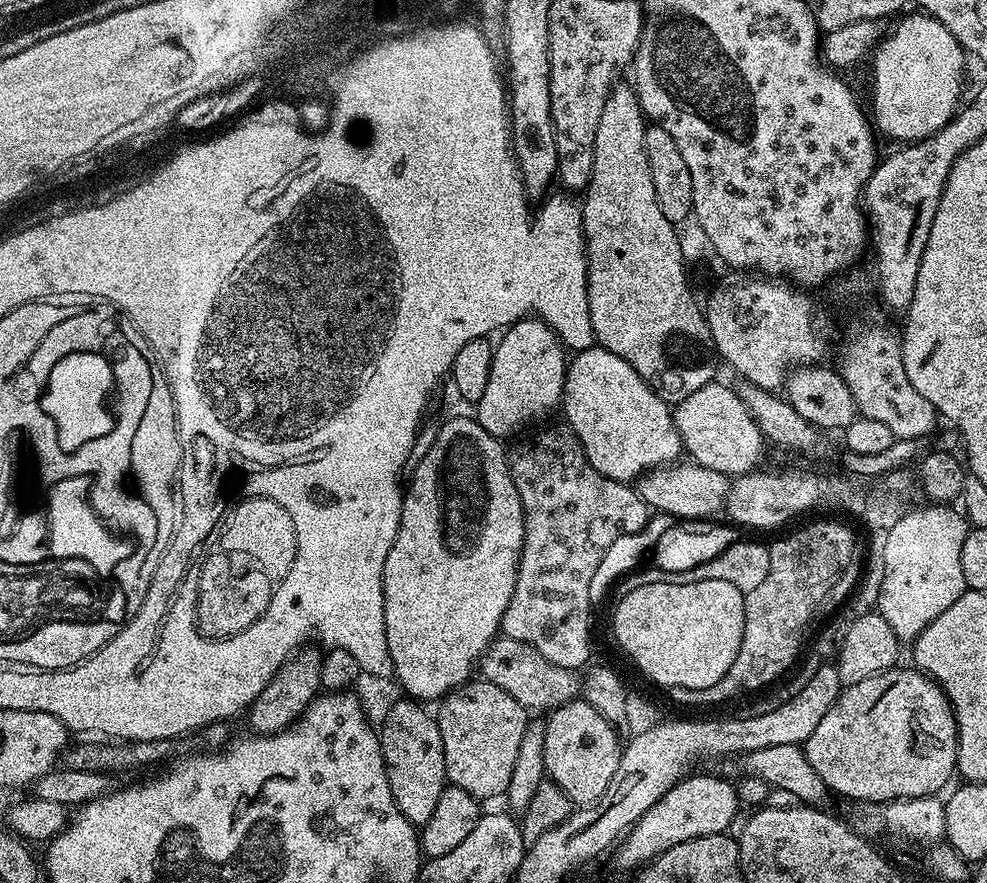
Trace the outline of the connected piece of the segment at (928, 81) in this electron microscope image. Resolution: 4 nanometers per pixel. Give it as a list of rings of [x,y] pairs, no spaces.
[[[905,15],[900,18],[905,20],[897,19],[896,29],[881,39],[870,56],[870,120],[881,137],[900,140],[896,142],[925,140],[945,128],[961,107],[960,95],[964,92],[963,46],[933,16],[916,15],[920,16]]]

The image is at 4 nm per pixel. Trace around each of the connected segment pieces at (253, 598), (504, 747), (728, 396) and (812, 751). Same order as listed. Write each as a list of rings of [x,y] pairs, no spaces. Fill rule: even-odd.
[[[212,556],[208,564],[204,564],[204,576],[200,576],[200,620],[204,620],[204,628],[208,632],[236,632],[236,628],[244,628],[248,620],[256,620],[260,616],[260,608],[270,604],[268,600],[268,580],[260,576],[260,572],[252,572],[252,568],[244,568],[240,560],[228,560],[228,556]]]
[[[483,678],[461,684],[439,701],[438,708],[440,713],[437,711],[434,719],[442,734],[447,783],[466,790],[481,802],[491,796],[503,797],[517,761],[518,746],[530,725],[529,713],[506,690]]]
[[[719,382],[702,386],[702,390],[675,405],[674,419],[683,451],[687,455],[689,452],[695,463],[718,470],[729,478],[755,472],[761,467],[766,441],[735,387],[727,388]]]
[[[907,667],[889,668],[876,676],[862,678],[862,682],[847,685],[834,706],[826,710],[814,734],[810,734],[808,741],[802,745],[810,766],[814,766],[829,793],[837,792],[848,800],[883,806],[891,800],[936,796],[954,776],[958,730],[952,703],[936,681],[915,667]]]

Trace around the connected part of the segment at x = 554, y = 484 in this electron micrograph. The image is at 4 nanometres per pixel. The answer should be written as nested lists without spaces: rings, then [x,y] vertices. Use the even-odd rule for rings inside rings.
[[[567,427],[544,428],[533,436],[527,436],[520,438],[525,440],[517,439],[517,444],[506,452],[508,469],[524,511],[524,545],[520,551],[514,594],[502,614],[500,632],[534,646],[534,650],[538,650],[542,658],[554,662],[554,666],[580,670],[589,663],[588,655],[592,652],[592,644],[588,641],[588,623],[594,611],[590,582],[606,550],[622,535],[642,530],[650,517],[650,509],[631,483],[598,474],[598,470],[590,466],[579,438]]]

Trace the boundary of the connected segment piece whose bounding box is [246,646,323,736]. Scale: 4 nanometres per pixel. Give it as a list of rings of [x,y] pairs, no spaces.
[[[301,647],[280,667],[278,674],[274,674],[274,678],[270,678],[270,682],[262,690],[262,694],[258,694],[258,698],[254,698],[254,702],[246,709],[248,724],[252,727],[249,729],[253,733],[261,736],[273,736],[275,732],[283,732],[285,728],[300,719],[300,715],[308,708],[308,705],[321,695],[320,679],[323,664],[321,657],[322,652],[319,647]]]

